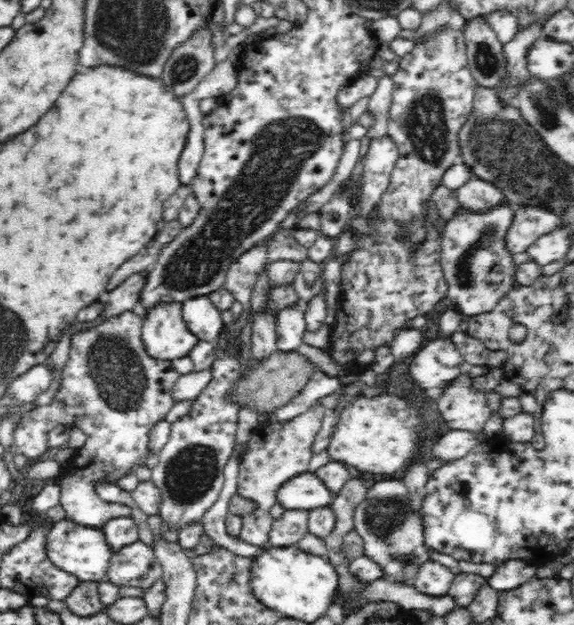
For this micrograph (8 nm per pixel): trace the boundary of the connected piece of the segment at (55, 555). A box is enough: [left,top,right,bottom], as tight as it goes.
[46,519,115,582]

